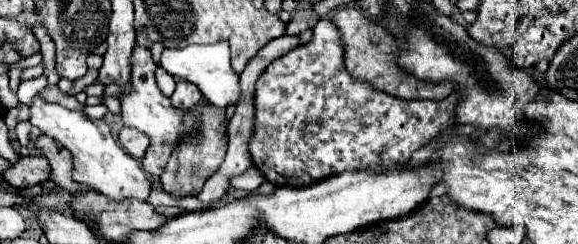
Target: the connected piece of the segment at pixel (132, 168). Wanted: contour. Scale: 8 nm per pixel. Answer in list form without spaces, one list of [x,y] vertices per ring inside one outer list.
[[[35,96],[31,110],[31,124],[37,126],[43,134],[49,134],[55,138],[61,146],[65,146],[75,164],[75,180],[79,184],[87,184],[99,194],[105,194],[111,200],[123,200],[123,198],[137,198],[145,200],[151,192],[151,182],[139,162],[129,156],[121,144],[113,138],[109,126],[105,120],[91,120],[85,112],[79,110],[67,110],[61,104],[47,104],[39,96]]]

